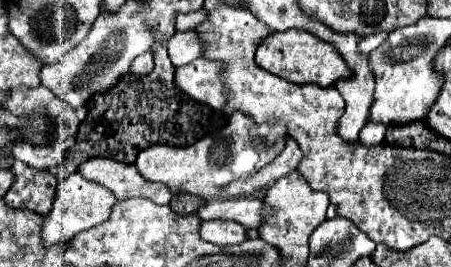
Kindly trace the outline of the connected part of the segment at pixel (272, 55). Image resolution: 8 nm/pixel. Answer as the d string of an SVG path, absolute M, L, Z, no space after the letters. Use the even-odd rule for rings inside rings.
M302 30L272 32L258 44L254 60L266 72L298 84L318 84L326 88L332 86L338 78L350 76L350 68L342 62L342 56L338 56L338 52L328 42L322 42Z

